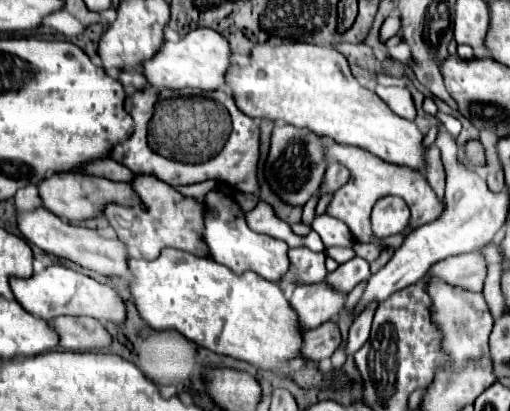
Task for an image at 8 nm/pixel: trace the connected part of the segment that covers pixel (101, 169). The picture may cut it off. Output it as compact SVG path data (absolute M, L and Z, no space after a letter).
M112 158L90 162L82 172L94 174L94 176L104 176L104 178L110 178L110 180L116 180L116 182L132 182L134 180L134 174L126 166L114 162Z

